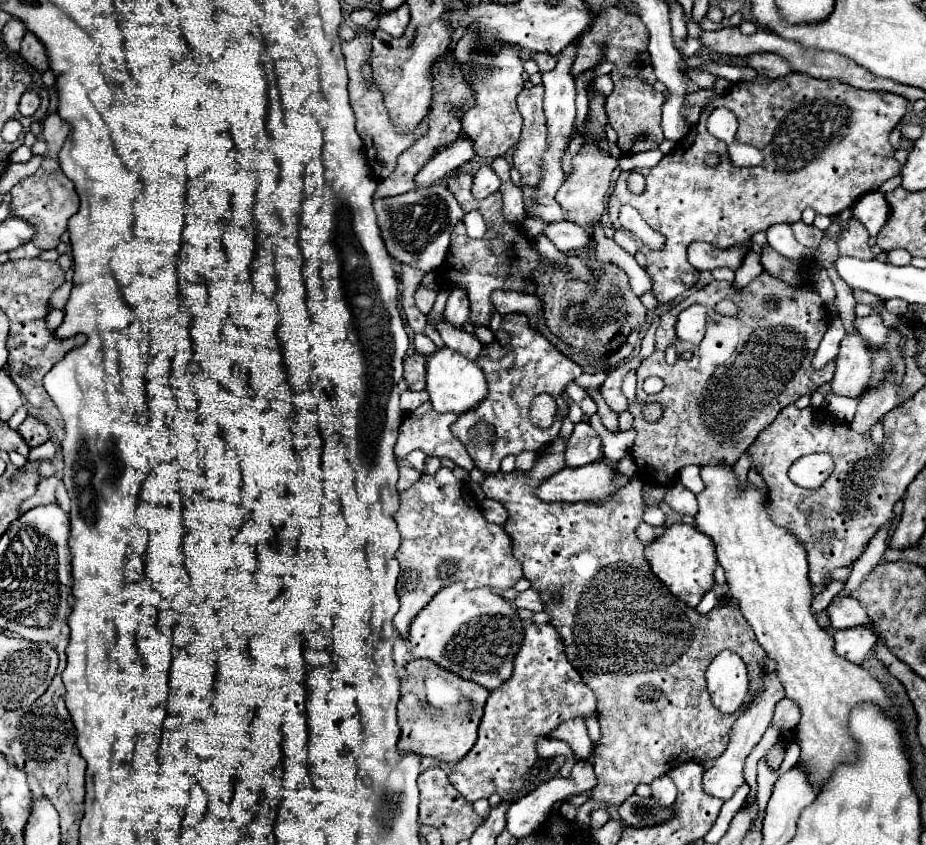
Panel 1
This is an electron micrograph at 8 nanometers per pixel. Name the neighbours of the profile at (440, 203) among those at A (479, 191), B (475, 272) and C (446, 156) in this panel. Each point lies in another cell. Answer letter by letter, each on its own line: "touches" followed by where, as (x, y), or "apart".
A: apart
B: touches (448, 246)
C: touches (425, 186)

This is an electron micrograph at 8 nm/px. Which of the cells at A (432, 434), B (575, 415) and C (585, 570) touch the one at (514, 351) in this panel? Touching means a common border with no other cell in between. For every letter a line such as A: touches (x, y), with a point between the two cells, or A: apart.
A: touches (462, 443)
B: touches (565, 402)
C: touches (547, 443)

